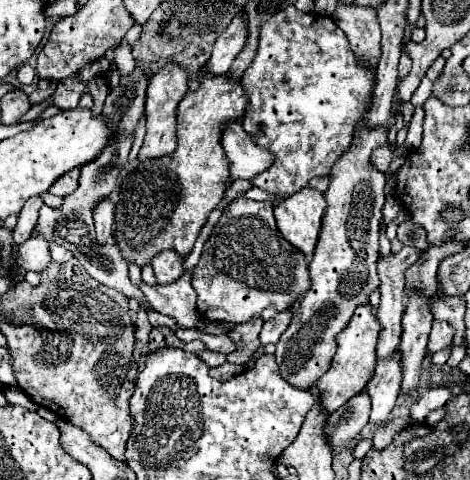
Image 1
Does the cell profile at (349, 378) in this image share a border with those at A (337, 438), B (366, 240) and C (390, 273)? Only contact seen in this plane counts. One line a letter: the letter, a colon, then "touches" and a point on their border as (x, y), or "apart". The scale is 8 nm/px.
A: touches (346, 401)
B: touches (336, 343)
C: touches (378, 334)

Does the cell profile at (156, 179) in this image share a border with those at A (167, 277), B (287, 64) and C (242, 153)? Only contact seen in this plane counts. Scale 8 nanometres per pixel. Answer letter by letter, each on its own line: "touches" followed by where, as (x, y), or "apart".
A: touches (165, 250)
B: touches (247, 98)
C: touches (222, 145)

